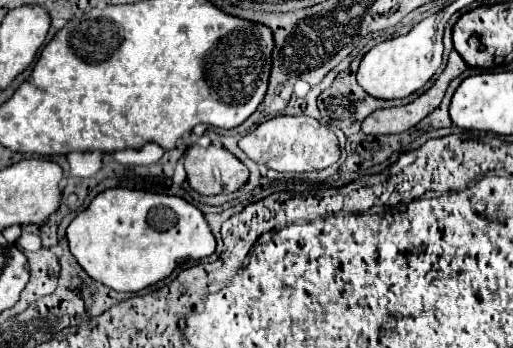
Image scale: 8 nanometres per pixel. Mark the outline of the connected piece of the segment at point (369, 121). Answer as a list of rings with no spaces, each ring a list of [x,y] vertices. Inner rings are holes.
[[[453,50],[449,54],[447,68],[443,70],[443,74],[437,78],[437,82],[427,92],[423,92],[417,100],[413,100],[407,106],[385,108],[385,110],[377,110],[377,112],[369,114],[361,126],[361,132],[365,132],[365,134],[401,134],[401,132],[413,128],[441,104],[449,82],[465,70],[467,70],[465,60]]]

